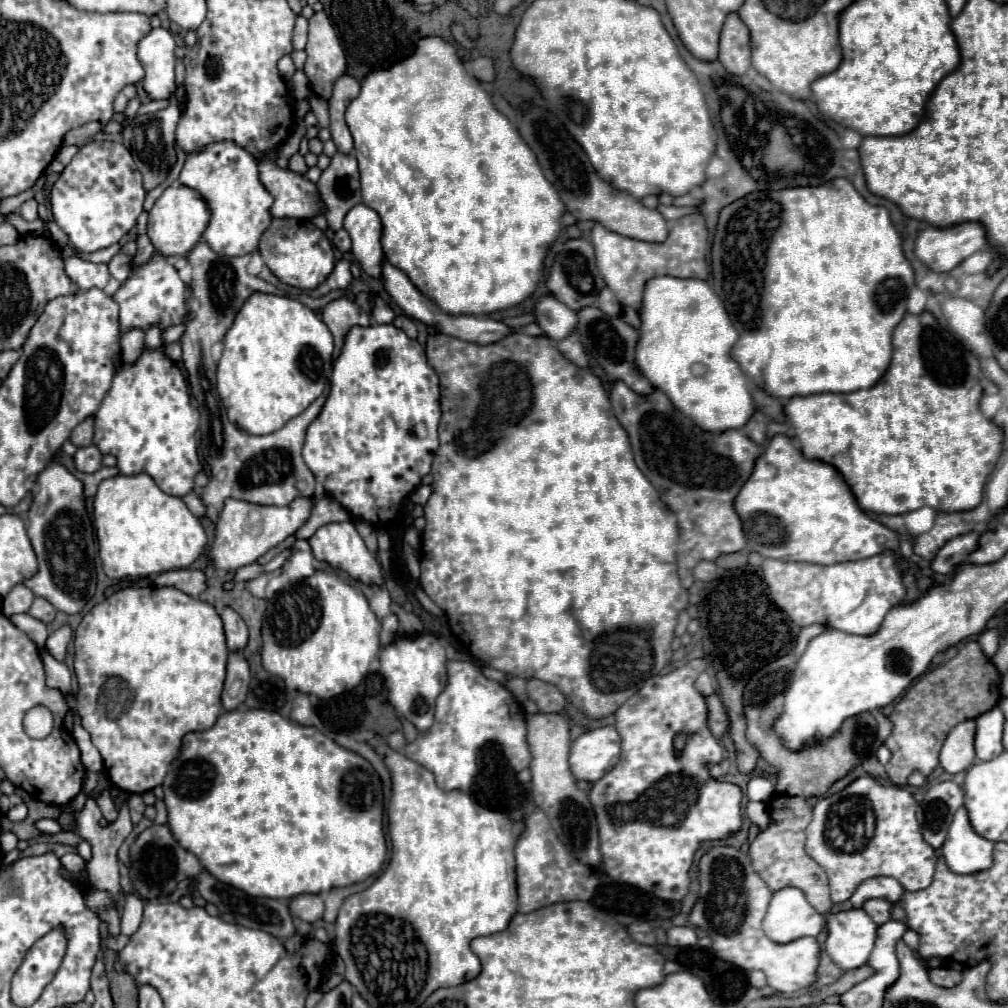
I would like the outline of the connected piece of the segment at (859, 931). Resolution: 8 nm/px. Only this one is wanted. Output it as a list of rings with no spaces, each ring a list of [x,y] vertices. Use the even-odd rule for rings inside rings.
[[[850,909],[850,911],[840,911],[836,915],[828,915],[828,929],[830,929],[830,933],[828,933],[826,945],[823,945],[823,951],[821,951],[818,977],[808,987],[810,991],[836,982],[845,971],[854,971],[858,967],[866,965],[868,957],[874,949],[874,941],[878,937],[876,935],[878,925],[862,909]],[[829,966],[832,966],[832,969]]]

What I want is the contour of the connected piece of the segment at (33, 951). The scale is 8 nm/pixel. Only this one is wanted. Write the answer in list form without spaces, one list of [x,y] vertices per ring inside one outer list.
[[[54,927],[50,933],[40,937],[28,949],[22,965],[12,977],[12,997],[26,997],[26,1007],[34,1005],[44,987],[54,979],[66,955],[66,945],[68,939],[62,927]]]

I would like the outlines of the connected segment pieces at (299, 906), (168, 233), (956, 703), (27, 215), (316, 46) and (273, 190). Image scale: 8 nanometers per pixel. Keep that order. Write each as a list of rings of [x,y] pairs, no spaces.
[[[298,895],[298,897],[290,899],[288,907],[290,907],[292,915],[296,915],[308,923],[322,919],[322,913],[324,913],[324,901],[320,895]]]
[[[186,185],[168,187],[150,209],[148,217],[148,237],[154,249],[166,257],[170,255],[186,255],[202,237],[206,225],[210,221],[210,209],[202,195]]]
[[[976,641],[960,645],[958,655],[932,671],[928,671],[906,695],[896,703],[890,721],[892,733],[884,745],[892,751],[892,759],[886,763],[886,773],[896,785],[906,785],[910,773],[920,771],[928,777],[938,767],[938,753],[948,731],[966,719],[974,719],[980,713],[990,711],[1000,701],[1000,673],[992,661],[984,655]]]
[[[28,199],[26,203],[22,203],[22,207],[20,207],[20,215],[22,215],[26,221],[34,221],[34,219],[38,219],[36,201],[34,201],[34,199]]]
[[[324,11],[316,13],[310,19],[306,53],[308,53],[308,61],[304,73],[310,79],[312,91],[322,99],[330,99],[332,87],[336,79],[346,73],[348,63],[340,39]]]
[[[268,153],[264,159],[260,159],[258,169],[262,183],[274,197],[274,217],[312,219],[324,211],[316,183],[290,169],[280,169],[276,165],[276,153]]]

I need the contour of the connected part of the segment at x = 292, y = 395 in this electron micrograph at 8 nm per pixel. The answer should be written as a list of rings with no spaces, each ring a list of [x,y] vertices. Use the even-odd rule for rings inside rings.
[[[254,293],[240,309],[224,343],[226,351],[218,363],[218,394],[230,421],[250,435],[274,433],[286,425],[322,395],[332,375],[332,333],[312,309],[288,297]]]

